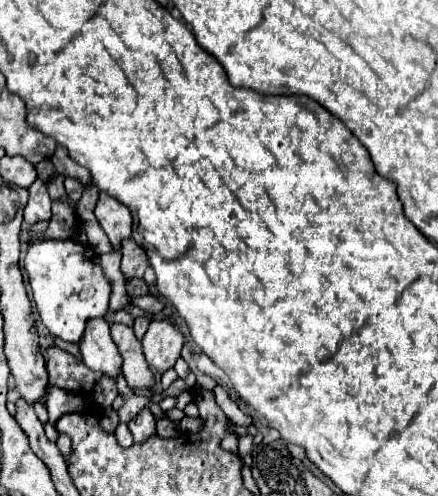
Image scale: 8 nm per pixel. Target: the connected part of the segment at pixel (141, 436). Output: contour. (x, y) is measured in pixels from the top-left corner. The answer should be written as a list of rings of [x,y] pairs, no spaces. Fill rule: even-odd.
[[[145,407],[135,419],[131,419],[129,423],[129,429],[135,437],[135,443],[145,443],[149,437],[155,435],[155,417],[153,413],[149,411],[149,407]]]

